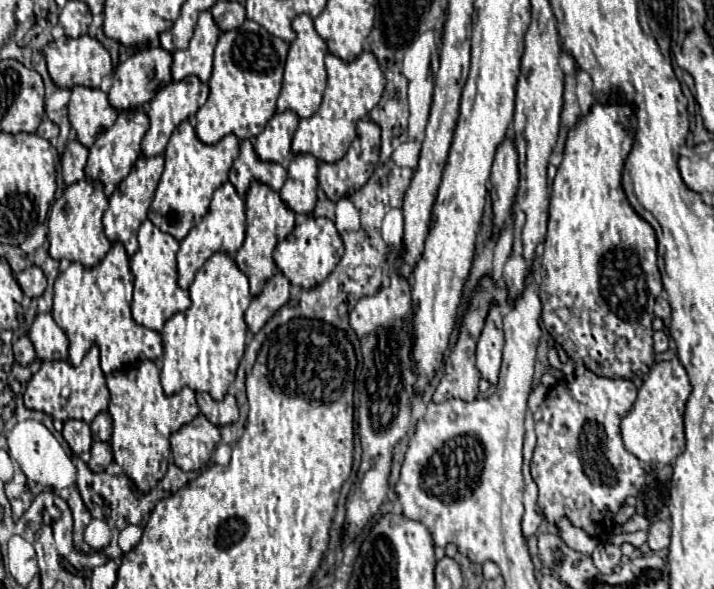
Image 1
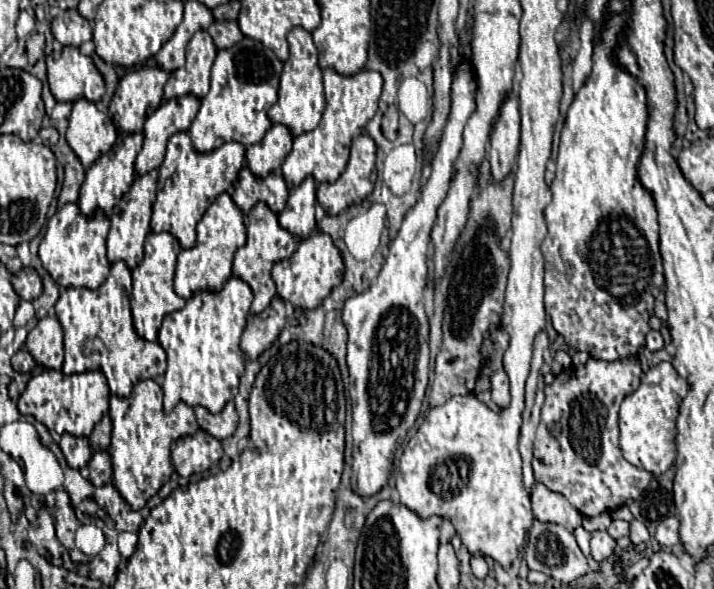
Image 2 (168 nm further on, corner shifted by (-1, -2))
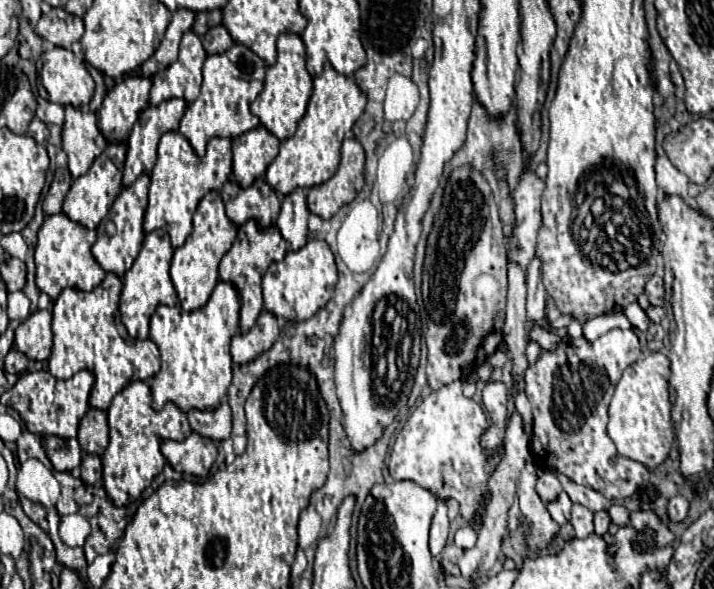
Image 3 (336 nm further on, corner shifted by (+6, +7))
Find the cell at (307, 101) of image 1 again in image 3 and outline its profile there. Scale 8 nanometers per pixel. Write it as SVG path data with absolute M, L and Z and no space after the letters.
M281 34L277 40L277 62L267 68L265 88L253 100L251 112L261 120L261 126L267 128L281 142L293 136L297 130L297 122L303 118L307 110L309 96L313 92L313 78L305 68L305 46L297 34Z

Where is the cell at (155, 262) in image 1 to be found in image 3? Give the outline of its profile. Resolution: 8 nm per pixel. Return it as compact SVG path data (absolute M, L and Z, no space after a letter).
M155 230L145 236L139 256L135 258L131 270L127 270L123 276L119 312L121 312L121 322L127 328L131 338L145 340L149 336L149 318L153 316L153 312L159 304L165 304L165 306L177 304L177 292L175 292L171 276L169 276L171 256L173 256L173 248L169 242L169 234L165 230Z

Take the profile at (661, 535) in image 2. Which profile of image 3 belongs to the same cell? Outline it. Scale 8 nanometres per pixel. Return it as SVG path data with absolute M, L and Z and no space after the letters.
M675 496L669 500L669 518L683 522L689 514L689 500L685 496Z

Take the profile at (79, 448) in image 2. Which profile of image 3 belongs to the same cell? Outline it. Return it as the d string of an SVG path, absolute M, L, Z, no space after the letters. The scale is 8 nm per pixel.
M49 436L45 452L47 452L47 458L51 460L53 468L59 472L73 470L81 464L81 448L75 438Z

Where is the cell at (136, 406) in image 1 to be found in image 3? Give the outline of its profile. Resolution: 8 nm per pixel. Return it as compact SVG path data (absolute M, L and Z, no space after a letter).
M129 382L111 402L109 410L109 446L103 454L103 488L117 506L135 502L151 480L163 470L165 458L161 454L163 440L185 440L191 434L187 414L175 404L165 404L160 411L151 408L151 390L145 382Z

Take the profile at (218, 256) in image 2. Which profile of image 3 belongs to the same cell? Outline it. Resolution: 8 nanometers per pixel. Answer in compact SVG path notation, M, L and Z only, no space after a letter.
M213 190L205 194L193 216L193 232L189 234L185 244L173 252L173 262L171 262L171 280L177 290L179 304L185 312L195 312L207 304L215 284L219 282L217 266L225 256L225 252L231 248L235 238L237 238L237 228L227 218L219 192Z

